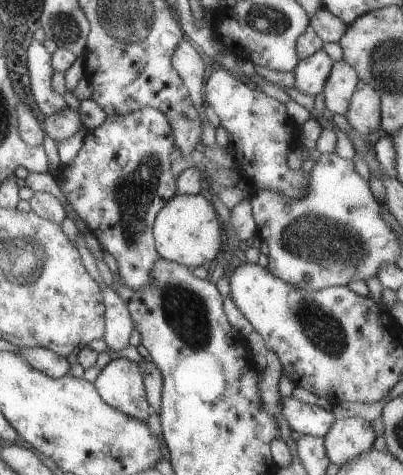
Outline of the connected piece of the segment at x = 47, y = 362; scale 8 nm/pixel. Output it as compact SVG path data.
M44 347L21 348L17 354L37 371L46 373L49 377L60 378L70 374L70 364L66 357Z

